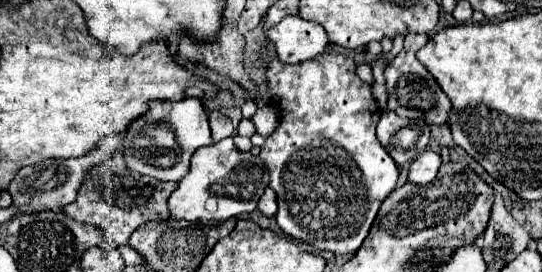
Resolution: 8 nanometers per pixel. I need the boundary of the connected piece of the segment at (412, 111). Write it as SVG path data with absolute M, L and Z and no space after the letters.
M408 33L404 41L404 49L394 57L394 61L384 69L386 77L386 91L388 91L388 103L384 111L392 111L398 117L406 117L412 121L424 121L428 125L446 125L450 117L450 99L442 93L440 85L434 81L434 77L424 69L424 65L416 59L416 51L422 49L428 43L428 35Z

